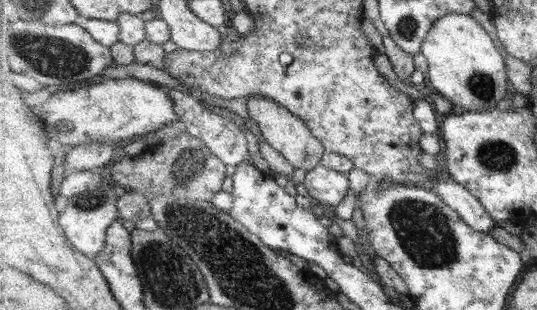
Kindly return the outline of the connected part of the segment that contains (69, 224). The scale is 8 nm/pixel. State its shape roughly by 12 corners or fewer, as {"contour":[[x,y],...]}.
{"contour":[[113,181],[74,196],[60,215],[69,242],[93,259],[120,218]]}

